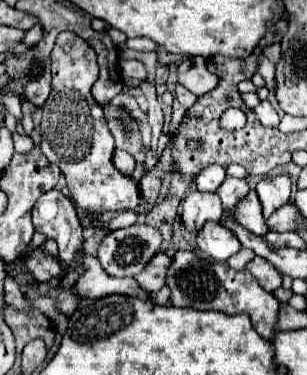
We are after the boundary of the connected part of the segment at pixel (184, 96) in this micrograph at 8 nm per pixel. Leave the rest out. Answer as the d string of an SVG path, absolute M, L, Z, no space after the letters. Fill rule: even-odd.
M177 84L177 88L175 88L175 98L177 98L179 104L185 106L185 108L193 106L193 102L197 100L197 96L195 96L193 92L189 92L189 90L187 90L185 86L181 86L181 84Z

